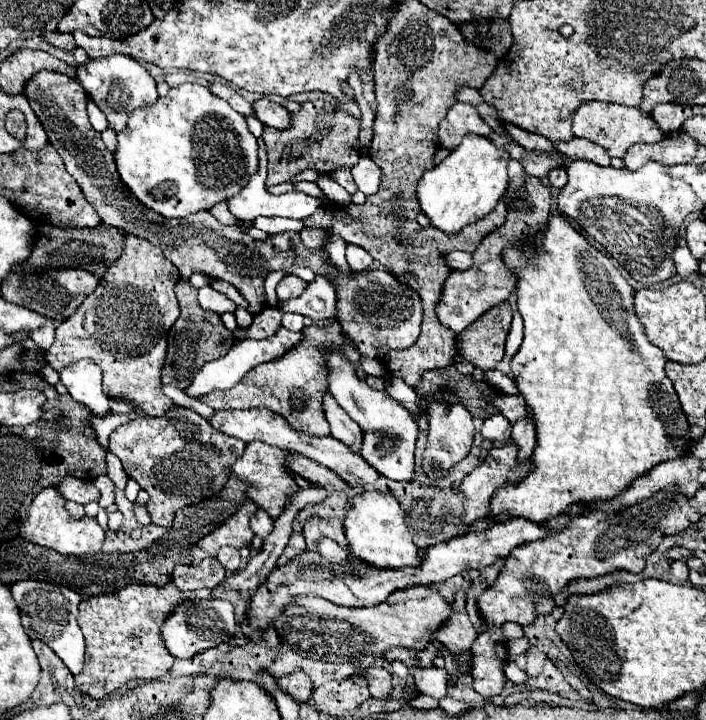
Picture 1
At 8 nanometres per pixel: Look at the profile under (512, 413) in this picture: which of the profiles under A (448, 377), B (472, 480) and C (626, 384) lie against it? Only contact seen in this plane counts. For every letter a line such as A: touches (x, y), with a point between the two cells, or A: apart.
A: touches (487, 400)
B: apart
C: touches (525, 402)

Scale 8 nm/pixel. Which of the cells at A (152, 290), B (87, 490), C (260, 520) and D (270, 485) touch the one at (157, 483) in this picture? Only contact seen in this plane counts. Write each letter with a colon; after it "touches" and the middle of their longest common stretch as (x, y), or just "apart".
A: touches (161, 414)
B: apart
C: apart
D: touches (237, 458)

